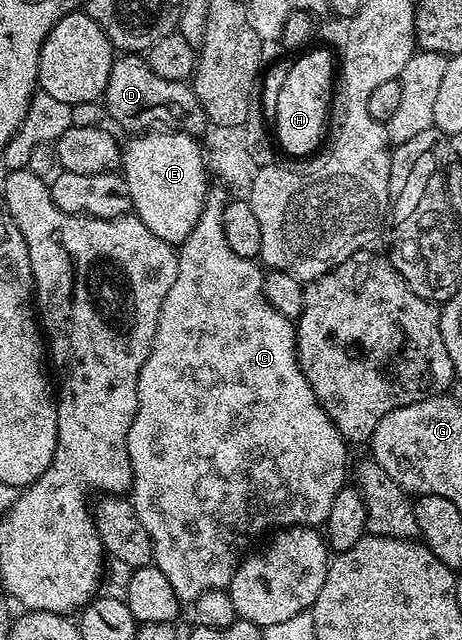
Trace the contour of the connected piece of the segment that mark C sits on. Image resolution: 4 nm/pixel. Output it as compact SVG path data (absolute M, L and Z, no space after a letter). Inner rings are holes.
M211 187L206 193L206 205L200 214L200 222L196 222L192 234L188 234L188 238L177 249L176 282L172 282L172 290L168 290L164 306L160 306L160 322L156 322L156 338L152 342L148 362L144 362L138 375L138 409L128 430L128 458L132 462L134 475L132 503L140 522L144 522L144 530L148 530L152 538L154 547L152 563L160 570L160 574L164 574L164 578L168 578L180 602L186 600L195 602L206 591L229 589L244 553L251 547L249 544L253 536L265 537L271 530L284 528L325 525L328 513L332 511L332 498L336 498L336 494L340 494L340 490L348 484L346 480L348 444L320 406L312 386L308 386L308 378L304 378L302 368L298 364L296 347L298 333L295 321L280 314L280 310L276 310L268 302L268 298L264 298L263 265L257 259L240 258L240 254L235 254L224 239L224 210L227 203L226 188Z

